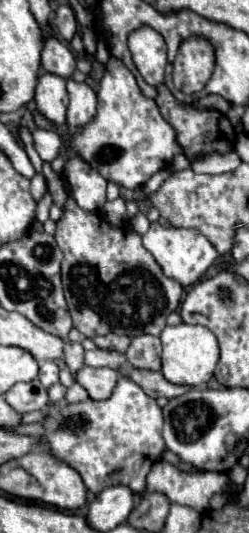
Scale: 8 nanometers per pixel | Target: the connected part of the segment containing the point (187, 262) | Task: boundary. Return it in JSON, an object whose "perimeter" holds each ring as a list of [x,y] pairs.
{"perimeter":[[[152,222],[148,232],[142,236],[144,248],[154,256],[154,260],[160,264],[164,274],[176,282],[180,282],[184,288],[194,286],[210,266],[220,262],[220,254],[214,250],[214,246],[196,230],[186,228],[164,228],[158,222]]]}

